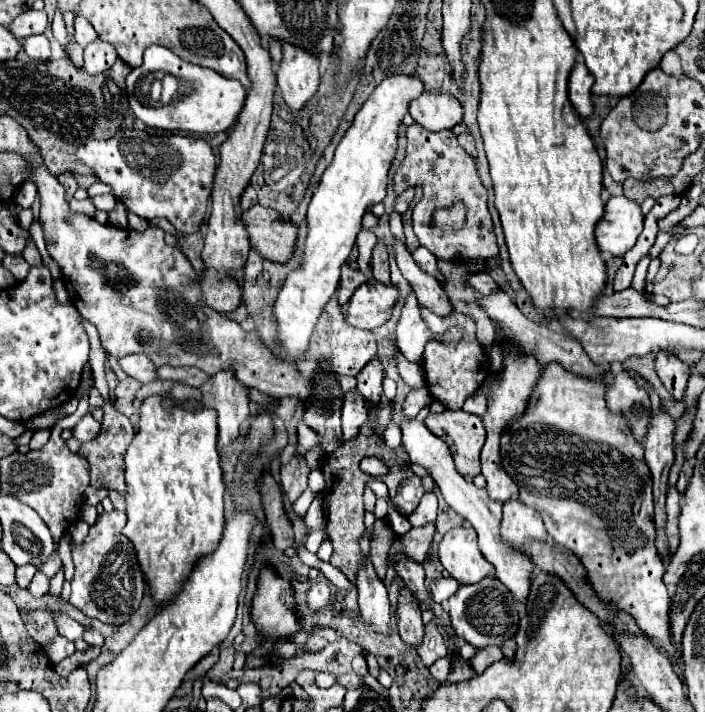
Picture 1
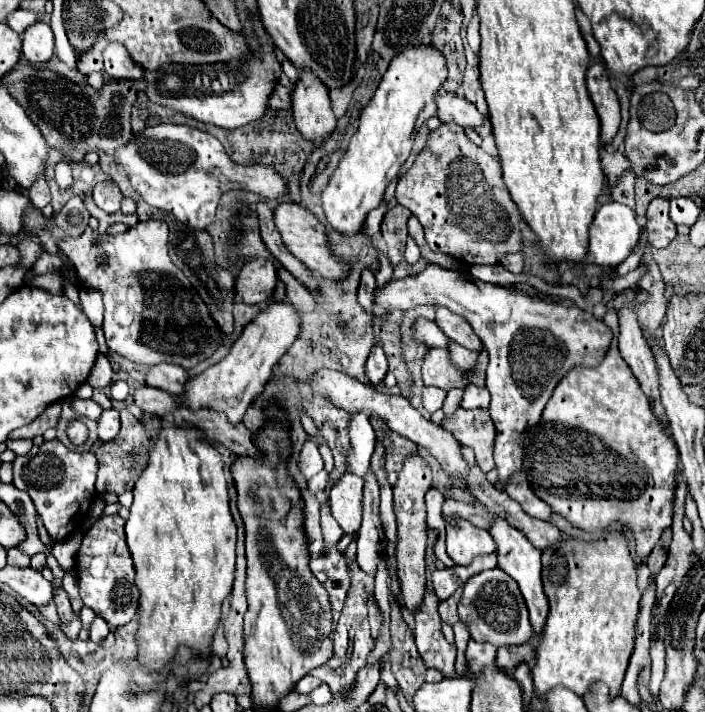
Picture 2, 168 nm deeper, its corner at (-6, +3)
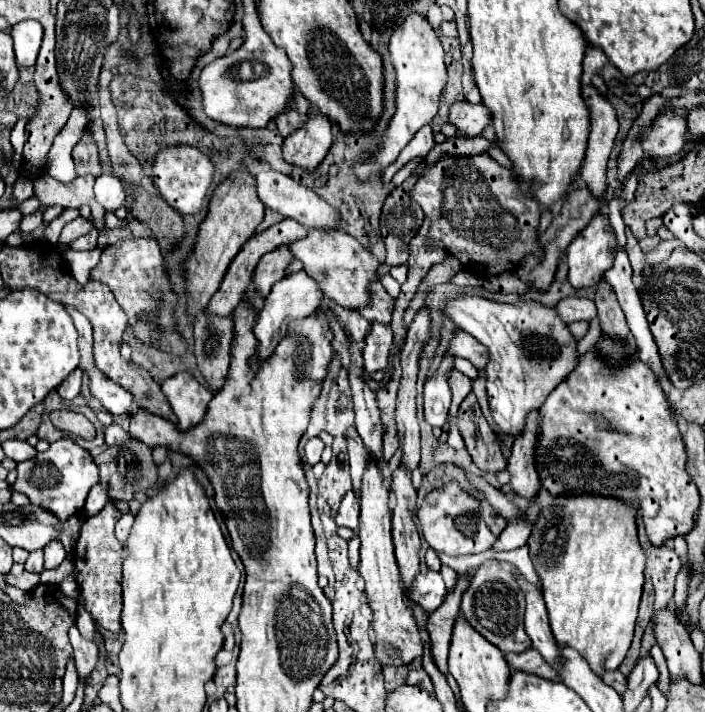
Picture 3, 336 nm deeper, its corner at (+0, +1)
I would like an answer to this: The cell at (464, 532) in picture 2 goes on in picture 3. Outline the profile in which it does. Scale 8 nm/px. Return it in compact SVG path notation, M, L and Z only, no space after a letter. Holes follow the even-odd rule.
M455 479L441 489L429 491L423 499L423 505L417 509L417 517L421 521L425 541L435 551L445 555L471 555L493 547L497 537L491 533L491 529L485 525L479 513L481 513L479 501L467 491L463 491Z

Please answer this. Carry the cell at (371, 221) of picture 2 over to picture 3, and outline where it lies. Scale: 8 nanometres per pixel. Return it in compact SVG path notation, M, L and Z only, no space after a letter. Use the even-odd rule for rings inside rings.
M425 125L423 131L417 133L417 135L409 141L409 145L401 151L401 155L395 159L395 163L389 165L389 167L383 171L383 181L389 183L389 181L393 179L393 175L395 175L407 161L411 161L413 157L427 157L427 153L433 149L433 145L435 145L433 131L431 131L429 125Z

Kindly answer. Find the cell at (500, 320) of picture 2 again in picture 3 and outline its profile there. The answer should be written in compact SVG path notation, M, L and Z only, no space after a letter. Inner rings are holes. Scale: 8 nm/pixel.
M457 297L447 303L445 315L459 329L489 347L491 361L485 367L487 395L491 415L503 433L517 435L525 427L529 409L541 407L547 395L577 365L577 341L553 307L533 301L507 305L483 297Z

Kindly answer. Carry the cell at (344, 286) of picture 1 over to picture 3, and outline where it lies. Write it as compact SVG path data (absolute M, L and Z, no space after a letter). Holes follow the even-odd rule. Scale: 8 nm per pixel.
M373 283L373 287L371 287L371 303L369 303L369 307L361 309L361 315L367 321L379 321L379 323L389 325L393 305L395 305L395 299L385 291L385 287L381 283Z

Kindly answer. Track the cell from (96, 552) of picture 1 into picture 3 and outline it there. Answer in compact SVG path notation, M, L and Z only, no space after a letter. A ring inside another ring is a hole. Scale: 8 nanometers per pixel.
M109 501L97 515L87 517L81 527L81 535L75 547L75 567L79 569L77 583L81 587L81 597L85 599L85 609L97 627L109 633L121 633L121 565L125 561L125 547L115 537L115 525L121 513L117 501Z

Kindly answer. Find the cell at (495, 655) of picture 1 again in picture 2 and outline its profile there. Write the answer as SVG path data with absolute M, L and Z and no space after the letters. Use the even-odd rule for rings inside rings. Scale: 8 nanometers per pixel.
M525 643L525 645L509 645L509 647L499 647L497 649L497 665L501 665L501 669L509 669L513 671L519 663L533 663L533 645Z

